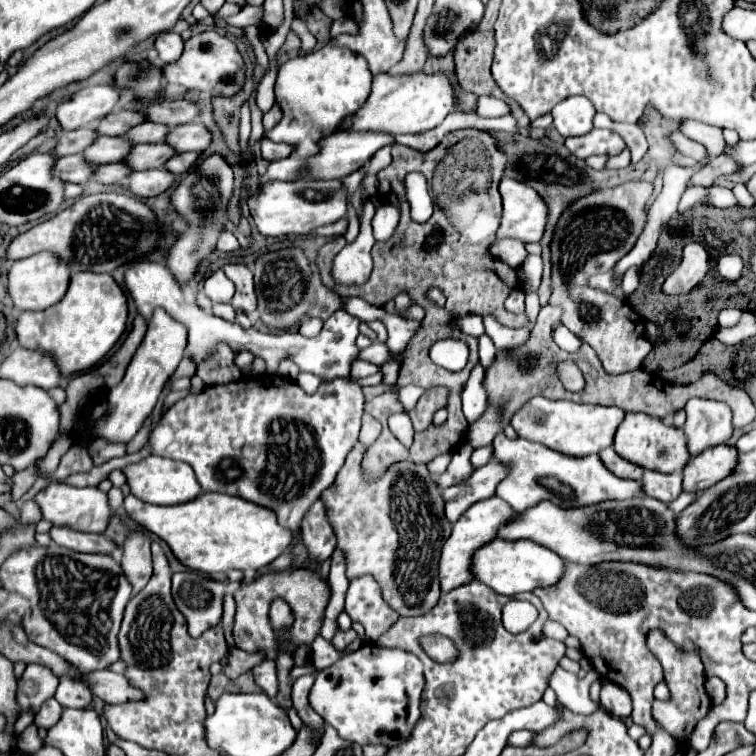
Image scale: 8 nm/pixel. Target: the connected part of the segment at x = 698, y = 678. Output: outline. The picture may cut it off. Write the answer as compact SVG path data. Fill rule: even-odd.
M652 630L650 632L648 648L660 660L660 664L664 668L664 680L666 680L670 692L672 692L672 700L670 702L660 702L660 700L654 702L652 718L660 724L662 730L672 734L682 744L686 744L690 734L692 734L692 730L694 730L694 726L698 724L698 720L702 720L710 712L710 708L712 708L712 700L710 700L710 696L704 690L704 680L706 680L704 666L698 660L698 654L678 650L660 630Z

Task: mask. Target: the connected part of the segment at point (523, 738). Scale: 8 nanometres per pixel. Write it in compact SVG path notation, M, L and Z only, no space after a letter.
M527 730L515 731L508 738L507 745L526 747L532 742L533 733Z

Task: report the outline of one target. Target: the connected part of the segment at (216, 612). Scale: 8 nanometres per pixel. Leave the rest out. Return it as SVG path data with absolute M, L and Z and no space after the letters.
M186 570L172 576L172 596L188 620L188 632L198 638L222 620L224 582L210 580L202 572Z

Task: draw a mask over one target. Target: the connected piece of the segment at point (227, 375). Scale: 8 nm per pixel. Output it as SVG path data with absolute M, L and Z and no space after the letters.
M218 346L214 358L202 362L196 374L204 380L204 384L224 384L230 380L240 380L242 374L234 364L234 352L228 346Z

